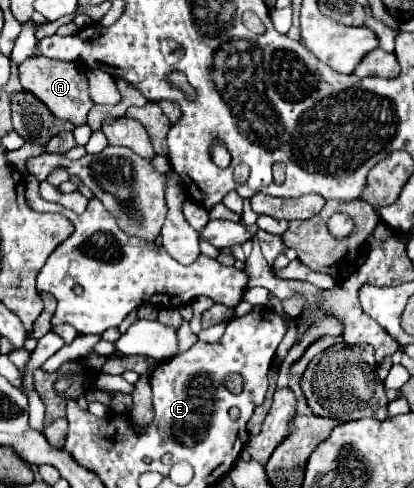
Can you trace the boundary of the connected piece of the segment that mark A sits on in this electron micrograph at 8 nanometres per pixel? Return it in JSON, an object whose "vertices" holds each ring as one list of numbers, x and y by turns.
{"vertices":[[45,56,27,58,19,66,19,80,23,90,35,94,47,108,61,120,69,120,73,126,81,126,87,122,87,114,93,108,93,100,89,98,89,86,85,70,71,62,59,62]]}

